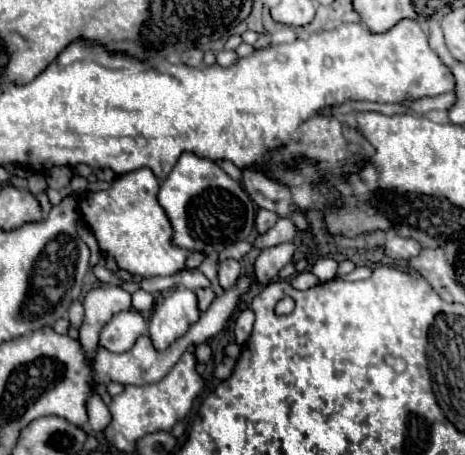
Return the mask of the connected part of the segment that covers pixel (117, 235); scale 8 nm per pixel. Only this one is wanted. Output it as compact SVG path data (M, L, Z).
M142 167L120 175L110 189L86 193L78 201L80 215L98 239L100 251L114 257L120 269L142 277L174 275L184 269L190 255L190 251L172 245L172 223L158 203L158 187L160 181L156 175L148 167Z

